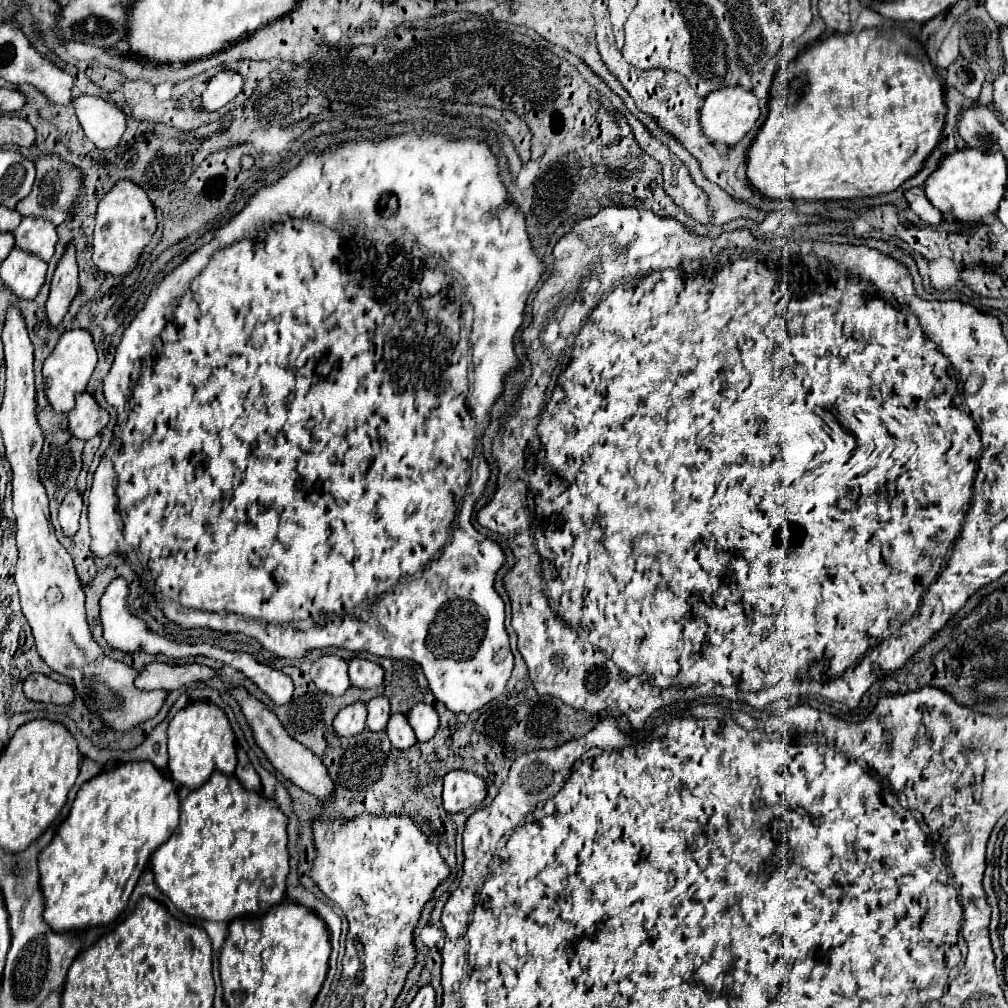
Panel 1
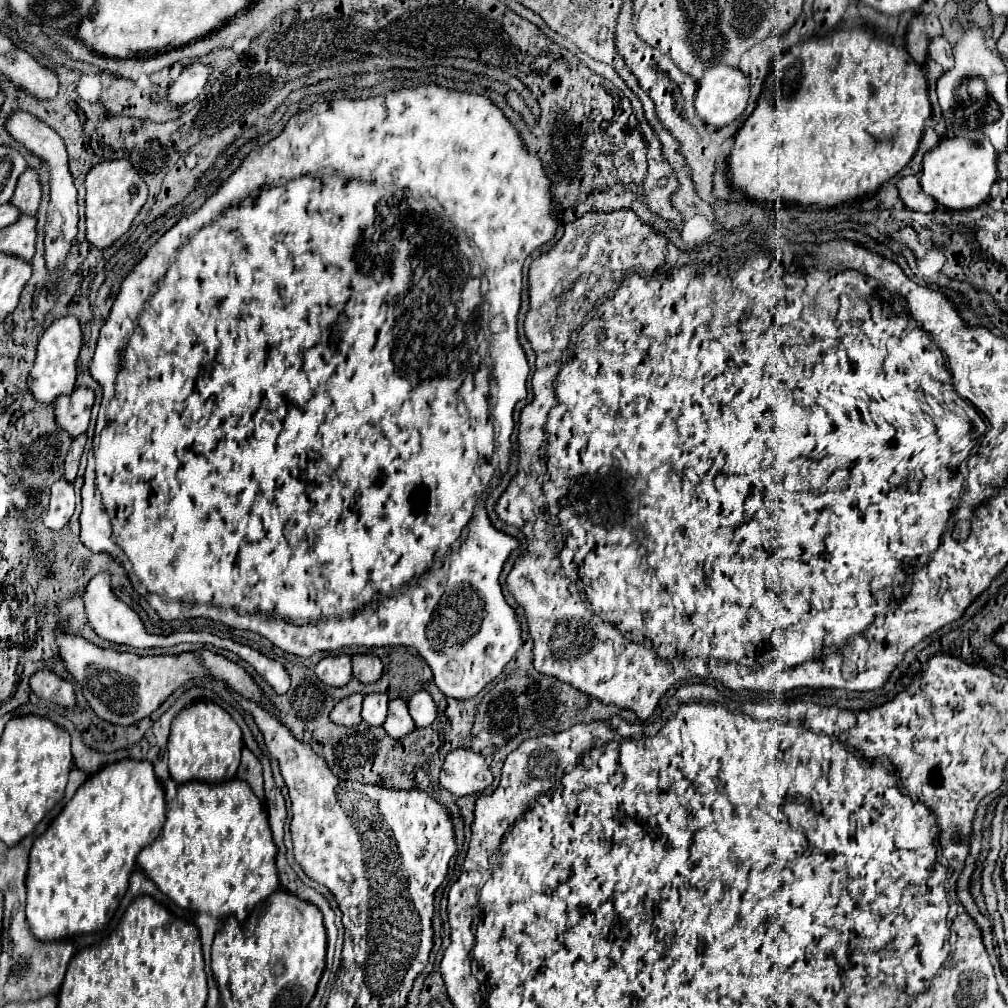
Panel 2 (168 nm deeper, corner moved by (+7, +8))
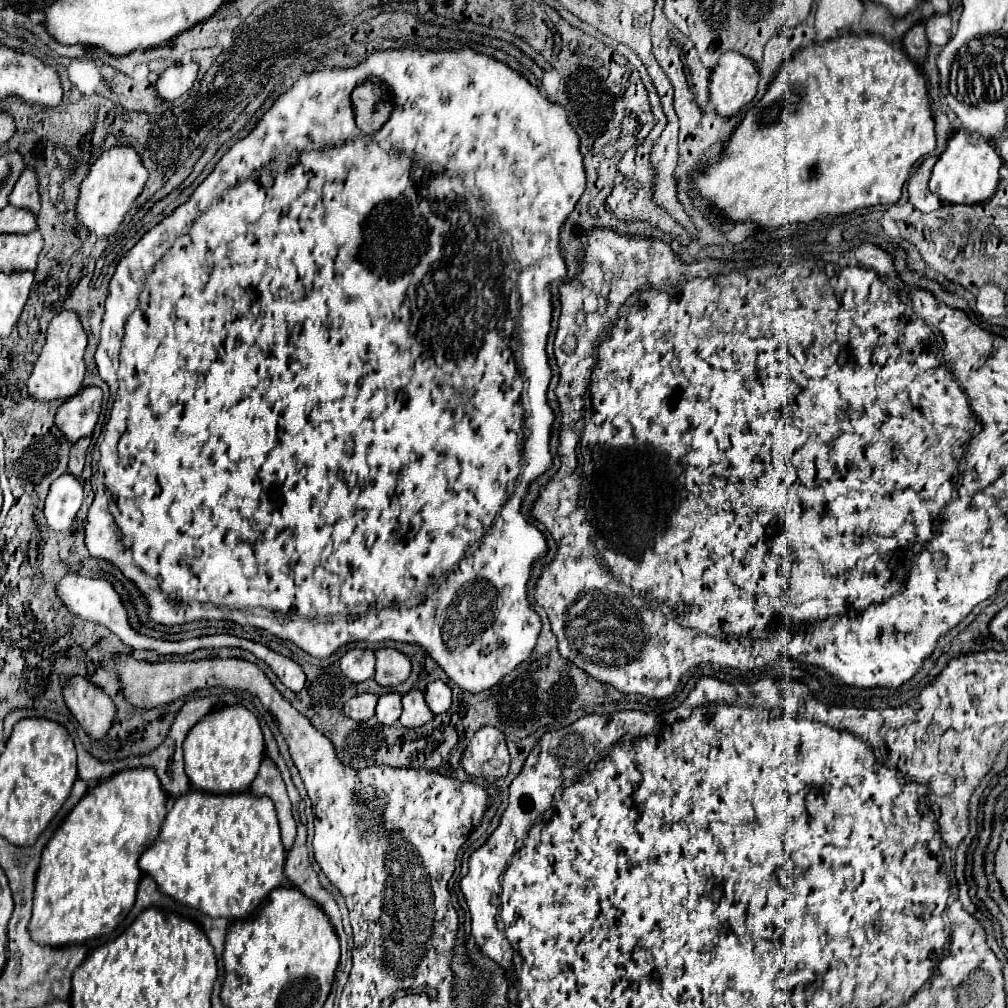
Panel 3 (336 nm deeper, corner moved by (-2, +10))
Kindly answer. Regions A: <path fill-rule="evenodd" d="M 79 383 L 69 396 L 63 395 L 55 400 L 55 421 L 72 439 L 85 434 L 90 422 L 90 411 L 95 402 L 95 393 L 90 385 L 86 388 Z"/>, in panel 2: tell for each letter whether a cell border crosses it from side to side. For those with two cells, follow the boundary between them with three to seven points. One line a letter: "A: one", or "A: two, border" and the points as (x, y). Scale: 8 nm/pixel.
A: one

